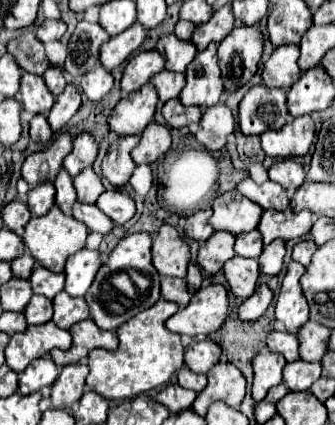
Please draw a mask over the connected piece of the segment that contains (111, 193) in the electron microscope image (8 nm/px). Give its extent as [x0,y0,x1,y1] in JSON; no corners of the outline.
[95,189,135,225]

